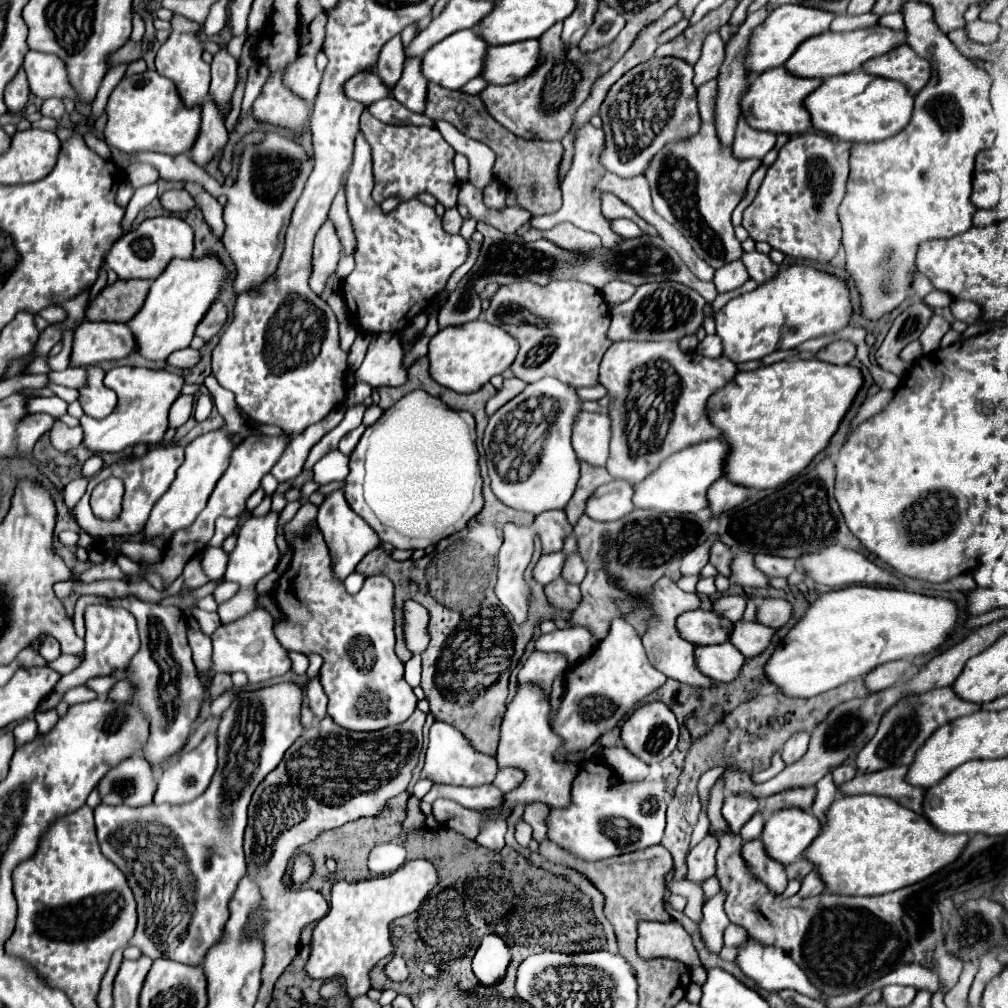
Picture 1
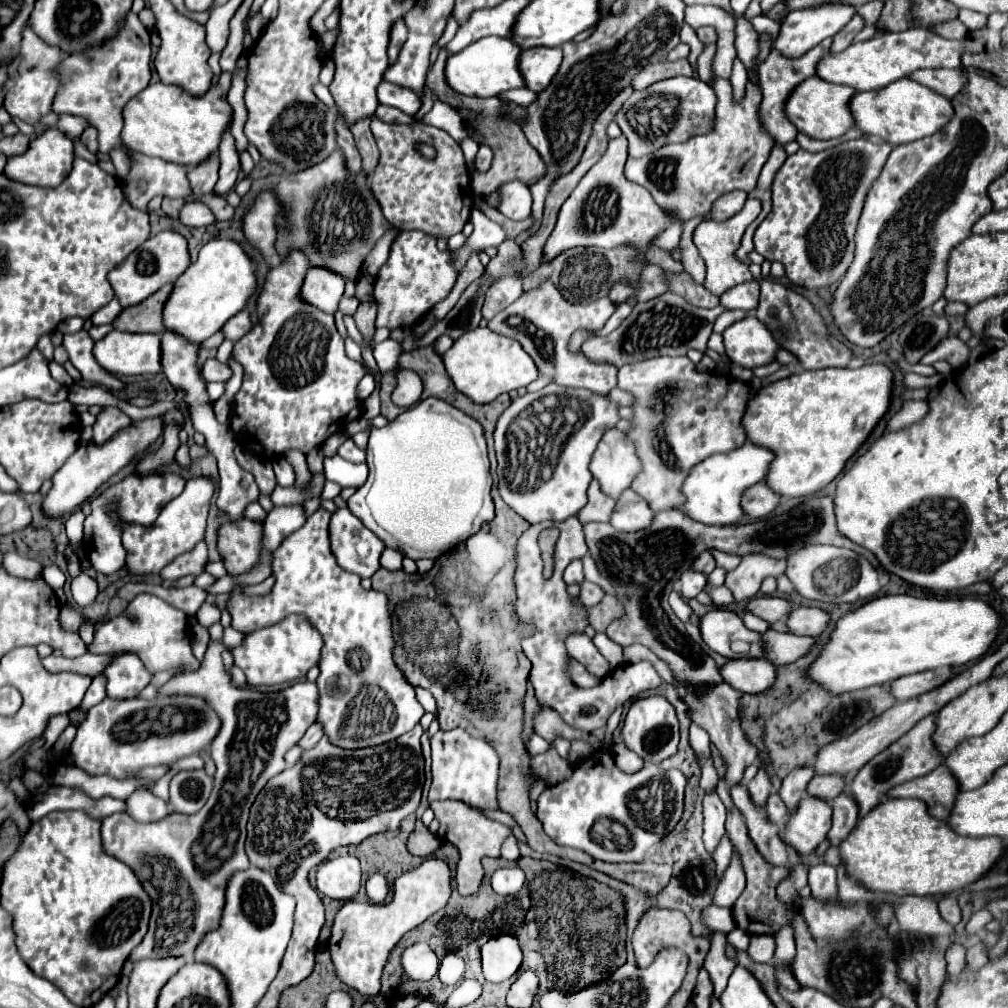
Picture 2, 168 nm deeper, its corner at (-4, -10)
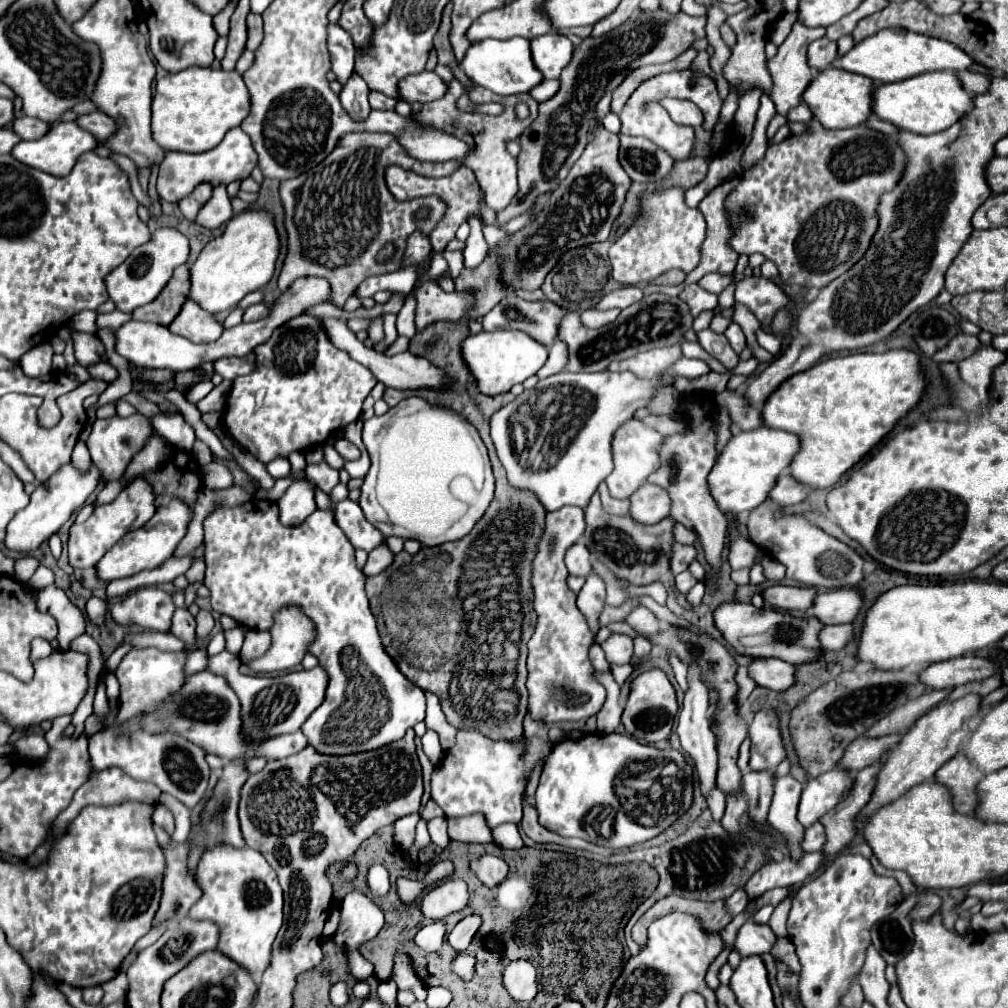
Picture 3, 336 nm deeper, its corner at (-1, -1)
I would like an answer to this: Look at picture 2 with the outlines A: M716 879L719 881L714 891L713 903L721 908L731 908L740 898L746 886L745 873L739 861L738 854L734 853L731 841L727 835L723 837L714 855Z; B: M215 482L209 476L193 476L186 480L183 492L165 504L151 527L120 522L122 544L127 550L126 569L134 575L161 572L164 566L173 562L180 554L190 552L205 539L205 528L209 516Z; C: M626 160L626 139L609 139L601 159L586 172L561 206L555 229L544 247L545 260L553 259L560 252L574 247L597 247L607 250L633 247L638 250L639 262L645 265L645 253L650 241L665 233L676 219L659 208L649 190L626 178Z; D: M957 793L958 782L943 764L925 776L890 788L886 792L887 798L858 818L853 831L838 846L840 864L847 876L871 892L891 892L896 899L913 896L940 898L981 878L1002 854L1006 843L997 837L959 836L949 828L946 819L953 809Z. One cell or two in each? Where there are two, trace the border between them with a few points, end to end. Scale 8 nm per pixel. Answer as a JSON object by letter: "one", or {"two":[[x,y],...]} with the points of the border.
{"A":{"two":[[733,852],[729,865],[719,881]]},"B":"one","C":"one","D":{"two":[[887,798],[909,797],[920,799],[930,815],[945,821]]}}

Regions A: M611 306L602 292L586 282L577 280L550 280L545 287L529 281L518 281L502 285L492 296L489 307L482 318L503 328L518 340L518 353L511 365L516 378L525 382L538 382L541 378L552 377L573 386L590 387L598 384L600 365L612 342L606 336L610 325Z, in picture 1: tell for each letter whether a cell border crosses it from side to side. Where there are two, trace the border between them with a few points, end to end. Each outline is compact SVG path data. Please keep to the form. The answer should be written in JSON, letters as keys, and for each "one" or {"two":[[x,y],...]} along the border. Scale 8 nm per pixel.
{"A":"one"}

